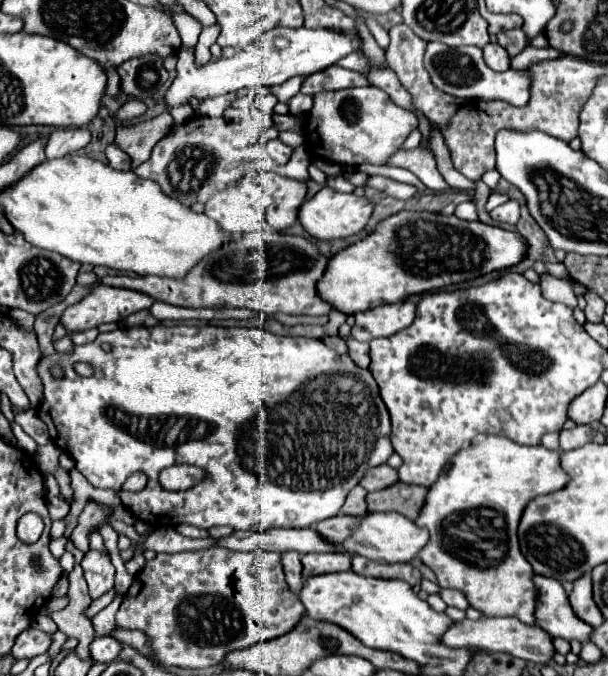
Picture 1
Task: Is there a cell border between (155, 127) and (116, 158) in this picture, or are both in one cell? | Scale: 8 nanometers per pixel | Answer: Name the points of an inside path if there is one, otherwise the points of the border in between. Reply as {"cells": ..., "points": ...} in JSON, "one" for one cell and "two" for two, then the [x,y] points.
{"cells":"two","points":[[113,143],[118,148],[121,148],[124,152],[126,152],[126,154],[128,154],[130,158],[132,158],[132,169]]}

